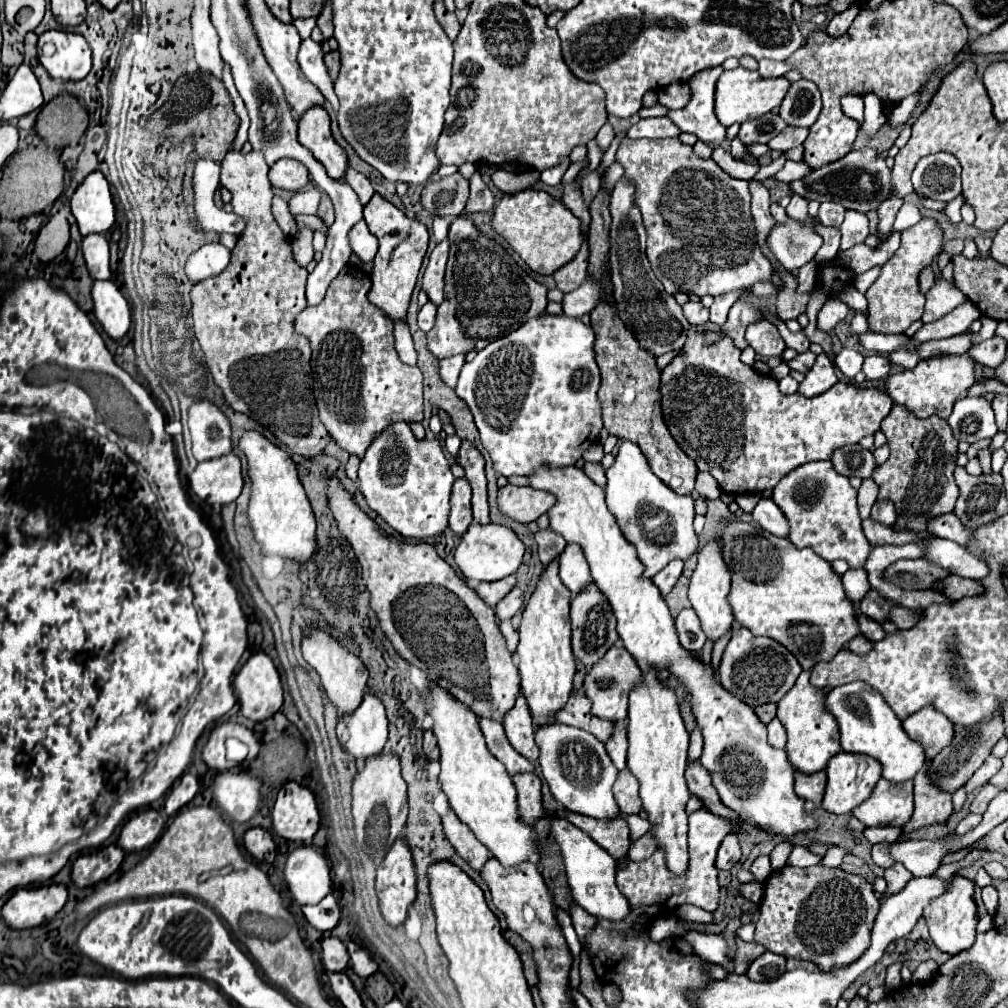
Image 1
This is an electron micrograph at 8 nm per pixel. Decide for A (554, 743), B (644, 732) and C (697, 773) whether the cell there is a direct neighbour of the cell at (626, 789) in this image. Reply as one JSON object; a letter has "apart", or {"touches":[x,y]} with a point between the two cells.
{"A":{"touches":[613,794]},"B":{"touches":[638,785]},"C":"apart"}

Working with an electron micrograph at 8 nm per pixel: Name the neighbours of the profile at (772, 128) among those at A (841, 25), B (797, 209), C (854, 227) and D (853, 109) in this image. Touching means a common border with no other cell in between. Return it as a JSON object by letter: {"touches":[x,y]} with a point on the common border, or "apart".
{"A":"apart","B":"apart","C":"apart","D":"apart"}

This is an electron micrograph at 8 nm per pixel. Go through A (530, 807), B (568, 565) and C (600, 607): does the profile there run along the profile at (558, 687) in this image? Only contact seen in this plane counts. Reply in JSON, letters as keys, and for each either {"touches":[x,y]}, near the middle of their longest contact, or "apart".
{"A":"apart","B":{"touches":[561,579]},"C":{"touches":[570,630]}}

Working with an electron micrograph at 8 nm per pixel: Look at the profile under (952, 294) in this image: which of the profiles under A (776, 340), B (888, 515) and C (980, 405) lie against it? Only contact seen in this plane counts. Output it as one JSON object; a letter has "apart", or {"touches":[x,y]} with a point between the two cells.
{"A":"apart","B":"apart","C":"apart"}

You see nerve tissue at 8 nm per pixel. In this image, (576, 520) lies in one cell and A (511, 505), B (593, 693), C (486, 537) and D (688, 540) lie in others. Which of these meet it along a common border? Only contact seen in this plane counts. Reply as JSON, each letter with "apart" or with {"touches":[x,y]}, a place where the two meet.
{"A":{"touches":[545,491]},"B":{"touches":[628,651]},"C":"apart","D":{"touches":[625,537]}}

